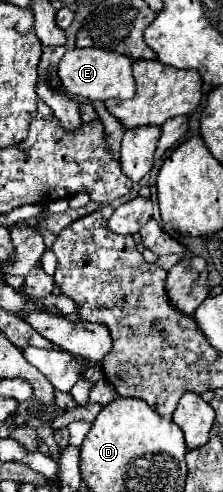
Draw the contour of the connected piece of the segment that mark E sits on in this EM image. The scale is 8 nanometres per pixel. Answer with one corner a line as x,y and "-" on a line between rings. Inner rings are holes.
74,48
66,50
58,66
58,76
68,94
84,96
90,100
110,100
110,98
132,98
136,84
132,78
132,60
102,48

